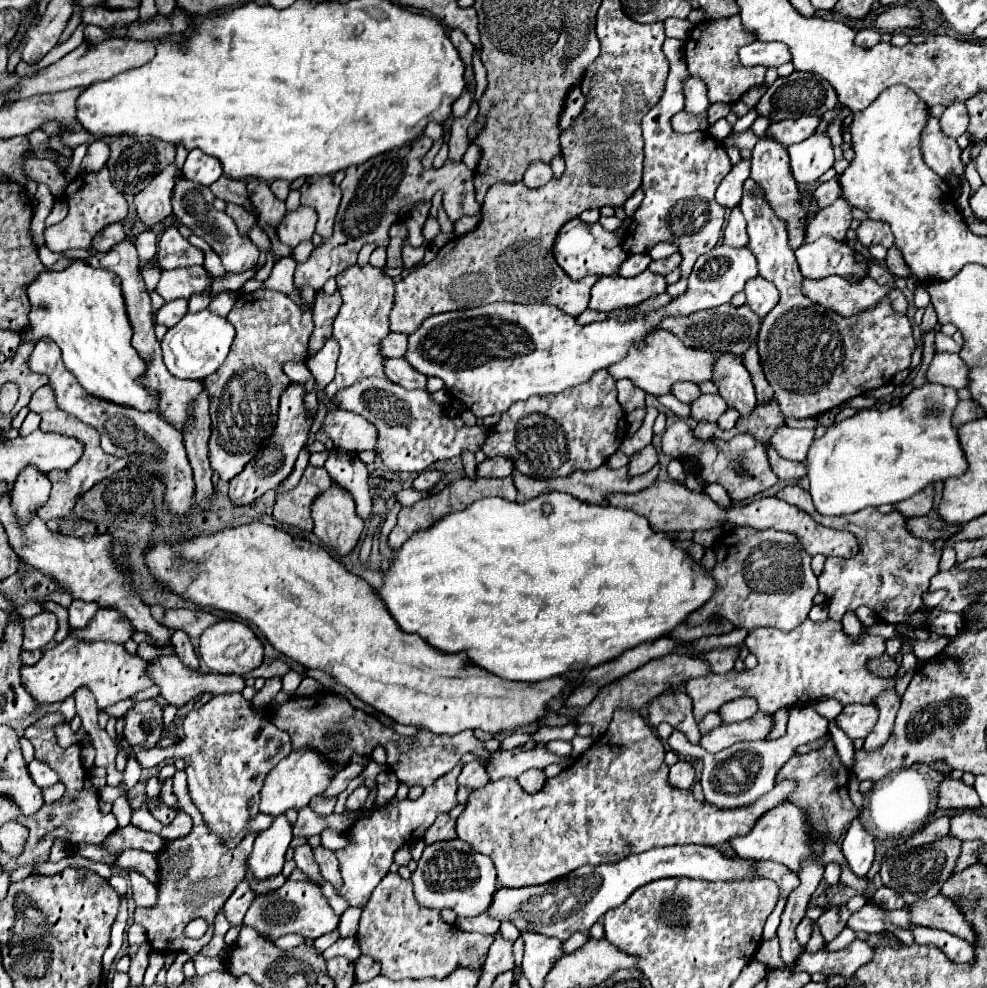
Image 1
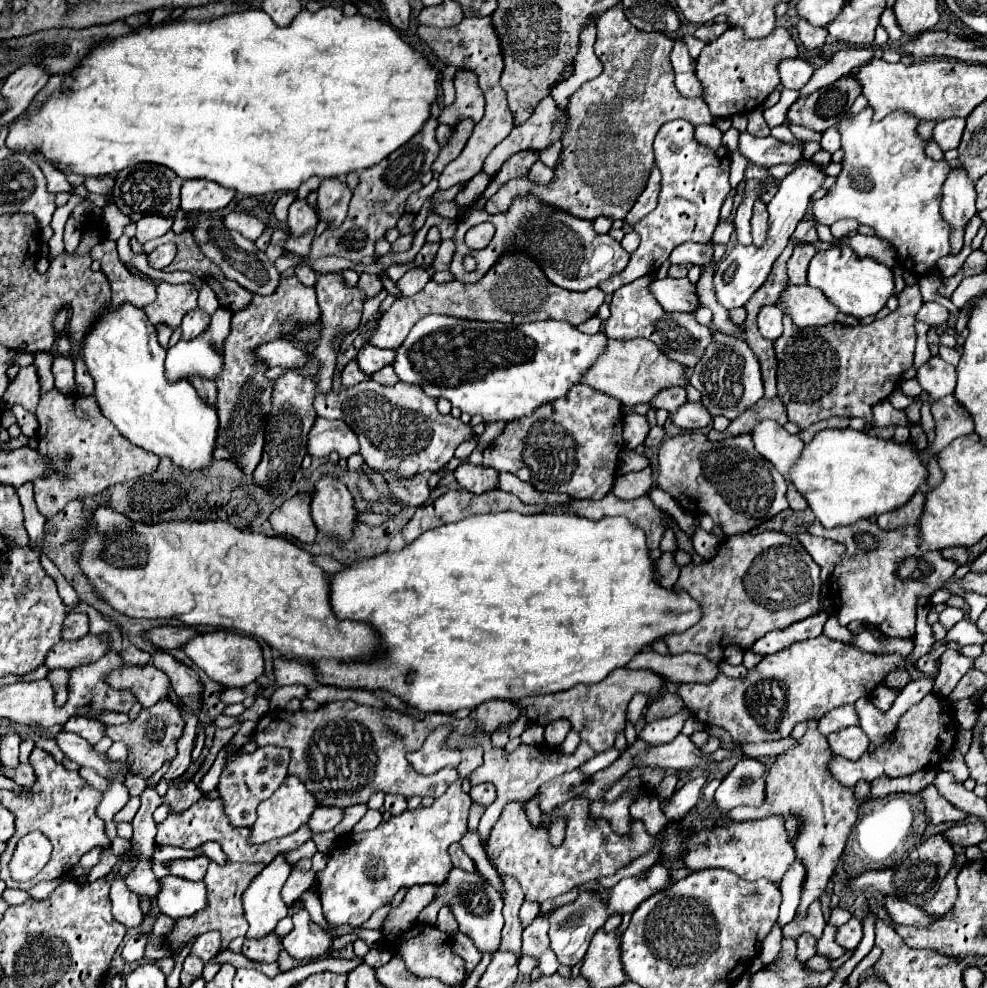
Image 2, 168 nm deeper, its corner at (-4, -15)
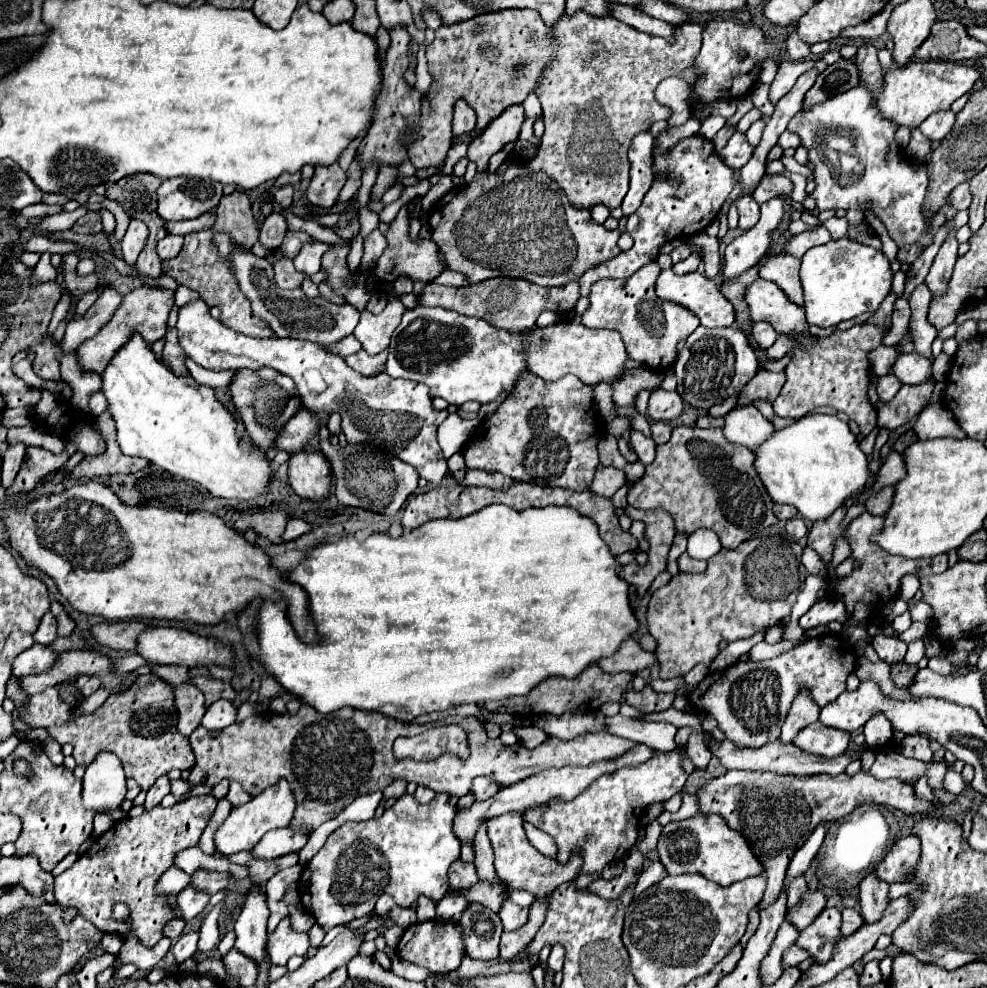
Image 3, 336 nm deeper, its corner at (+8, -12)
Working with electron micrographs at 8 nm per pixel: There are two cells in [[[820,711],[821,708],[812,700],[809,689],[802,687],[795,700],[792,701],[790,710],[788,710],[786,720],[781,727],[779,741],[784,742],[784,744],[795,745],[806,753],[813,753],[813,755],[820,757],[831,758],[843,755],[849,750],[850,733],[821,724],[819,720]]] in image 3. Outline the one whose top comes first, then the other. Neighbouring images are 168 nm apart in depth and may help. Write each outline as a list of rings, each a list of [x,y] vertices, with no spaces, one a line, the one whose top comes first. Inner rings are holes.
[[[802,687],[788,710],[786,720],[781,727],[779,741],[791,744],[801,729],[818,722],[820,711],[821,708],[812,700],[809,689]]]
[[[818,720],[801,729],[791,744],[806,753],[831,758],[843,755],[849,750],[850,736],[850,733],[840,729],[826,727]]]

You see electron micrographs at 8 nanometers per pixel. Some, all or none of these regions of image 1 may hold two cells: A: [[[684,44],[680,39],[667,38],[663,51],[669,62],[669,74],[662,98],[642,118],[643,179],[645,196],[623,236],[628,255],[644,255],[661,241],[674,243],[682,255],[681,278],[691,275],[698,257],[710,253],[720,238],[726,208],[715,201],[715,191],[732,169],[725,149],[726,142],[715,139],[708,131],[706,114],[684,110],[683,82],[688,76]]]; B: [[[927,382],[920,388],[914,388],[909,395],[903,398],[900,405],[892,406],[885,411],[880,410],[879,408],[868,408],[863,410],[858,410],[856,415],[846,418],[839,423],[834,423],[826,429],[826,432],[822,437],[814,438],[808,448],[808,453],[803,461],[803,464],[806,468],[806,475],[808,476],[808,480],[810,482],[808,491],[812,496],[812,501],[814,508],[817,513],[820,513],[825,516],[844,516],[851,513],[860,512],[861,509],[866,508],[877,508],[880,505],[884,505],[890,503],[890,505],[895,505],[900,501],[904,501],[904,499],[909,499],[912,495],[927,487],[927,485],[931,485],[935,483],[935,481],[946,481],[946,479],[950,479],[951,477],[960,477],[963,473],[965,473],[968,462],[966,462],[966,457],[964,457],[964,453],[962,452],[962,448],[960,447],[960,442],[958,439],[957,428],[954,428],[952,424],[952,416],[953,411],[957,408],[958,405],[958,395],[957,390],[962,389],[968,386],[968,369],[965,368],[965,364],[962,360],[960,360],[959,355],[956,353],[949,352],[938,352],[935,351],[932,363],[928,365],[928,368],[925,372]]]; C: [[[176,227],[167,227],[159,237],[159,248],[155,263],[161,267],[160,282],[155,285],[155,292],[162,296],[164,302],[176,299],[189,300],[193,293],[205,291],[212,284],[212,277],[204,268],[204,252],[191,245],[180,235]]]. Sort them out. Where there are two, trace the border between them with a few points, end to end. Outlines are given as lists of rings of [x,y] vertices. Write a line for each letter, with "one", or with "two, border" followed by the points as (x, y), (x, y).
A: two, border (683, 110), (679, 110), (670, 119), (671, 126), (677, 132), (707, 131)
B: two, border (927, 382), (943, 384), (957, 389)
C: two, border (202, 265), (196, 264), (161, 269)

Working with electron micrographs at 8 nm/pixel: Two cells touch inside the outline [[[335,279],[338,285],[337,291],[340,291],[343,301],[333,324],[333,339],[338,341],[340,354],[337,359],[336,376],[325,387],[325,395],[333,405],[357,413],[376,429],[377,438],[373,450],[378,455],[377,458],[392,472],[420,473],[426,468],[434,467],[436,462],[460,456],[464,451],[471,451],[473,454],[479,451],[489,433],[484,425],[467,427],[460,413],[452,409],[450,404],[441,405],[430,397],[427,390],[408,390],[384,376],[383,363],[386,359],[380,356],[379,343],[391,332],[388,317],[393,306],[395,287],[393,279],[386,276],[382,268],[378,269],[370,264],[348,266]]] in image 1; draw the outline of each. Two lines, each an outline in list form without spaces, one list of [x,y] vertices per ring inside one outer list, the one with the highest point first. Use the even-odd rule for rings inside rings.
[[[370,264],[348,266],[335,279],[337,291],[340,291],[343,301],[333,324],[333,339],[338,341],[340,354],[337,359],[336,376],[325,387],[327,398],[363,378],[384,376],[383,363],[386,359],[380,356],[379,343],[391,332],[388,317],[393,306],[395,287],[393,279],[386,276],[382,268],[378,269]]]
[[[367,377],[357,381],[354,385],[338,390],[329,398],[333,405],[340,409],[357,413],[364,417],[368,424],[376,429],[376,444],[374,453],[378,459],[392,472],[417,472],[420,473],[426,468],[434,467],[436,462],[460,456],[464,451],[471,451],[473,454],[481,449],[485,437],[489,430],[484,425],[474,425],[467,427],[460,413],[452,409],[451,405],[441,405],[430,397],[427,390],[414,389],[408,390],[383,377]]]

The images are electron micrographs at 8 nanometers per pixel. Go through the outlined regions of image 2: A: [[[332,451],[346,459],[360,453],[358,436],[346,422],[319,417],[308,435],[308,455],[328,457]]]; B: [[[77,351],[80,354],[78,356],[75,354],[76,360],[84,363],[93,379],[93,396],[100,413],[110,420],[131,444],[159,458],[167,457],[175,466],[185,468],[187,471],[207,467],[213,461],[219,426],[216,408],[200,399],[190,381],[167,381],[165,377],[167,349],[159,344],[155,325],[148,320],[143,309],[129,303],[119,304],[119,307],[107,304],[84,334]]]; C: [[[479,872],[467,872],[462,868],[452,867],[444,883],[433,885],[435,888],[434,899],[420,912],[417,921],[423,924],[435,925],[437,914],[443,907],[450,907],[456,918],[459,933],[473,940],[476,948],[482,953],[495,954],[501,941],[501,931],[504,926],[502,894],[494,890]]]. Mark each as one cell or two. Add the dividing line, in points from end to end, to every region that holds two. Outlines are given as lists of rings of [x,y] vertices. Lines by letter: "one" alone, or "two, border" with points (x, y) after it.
A: one
B: one
C: one

